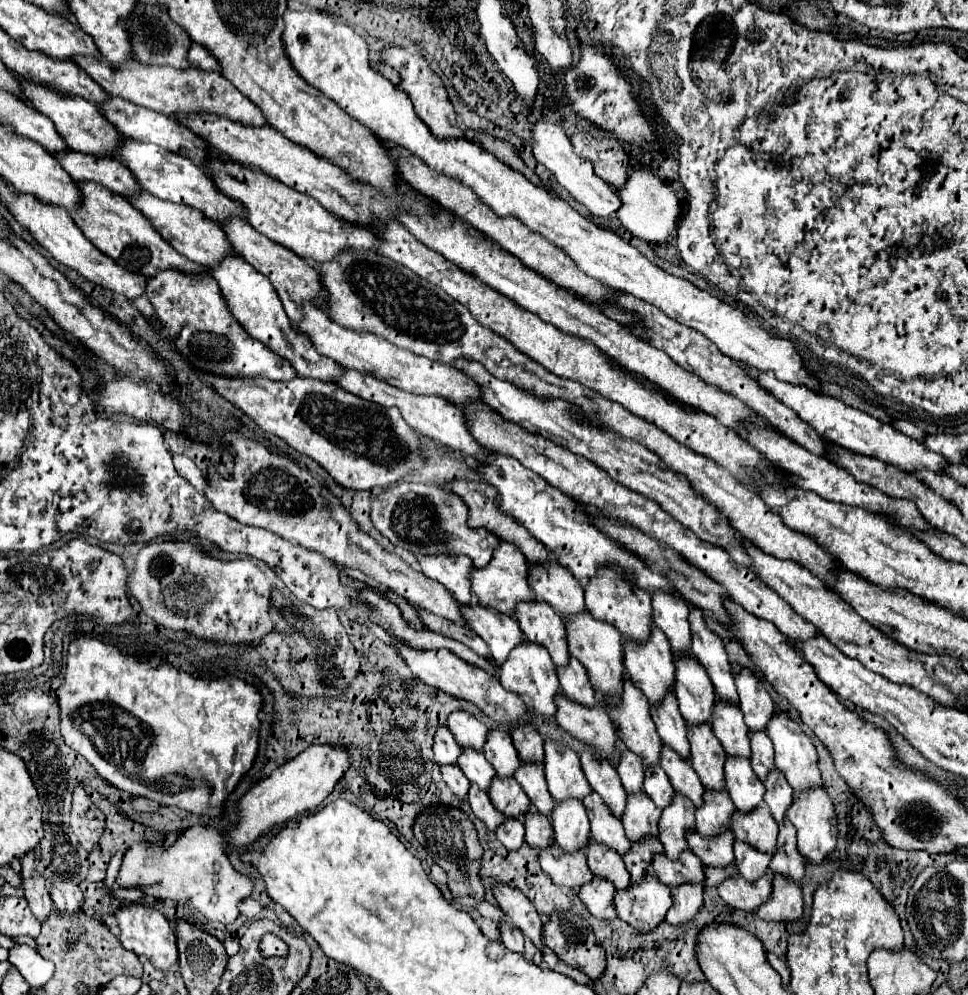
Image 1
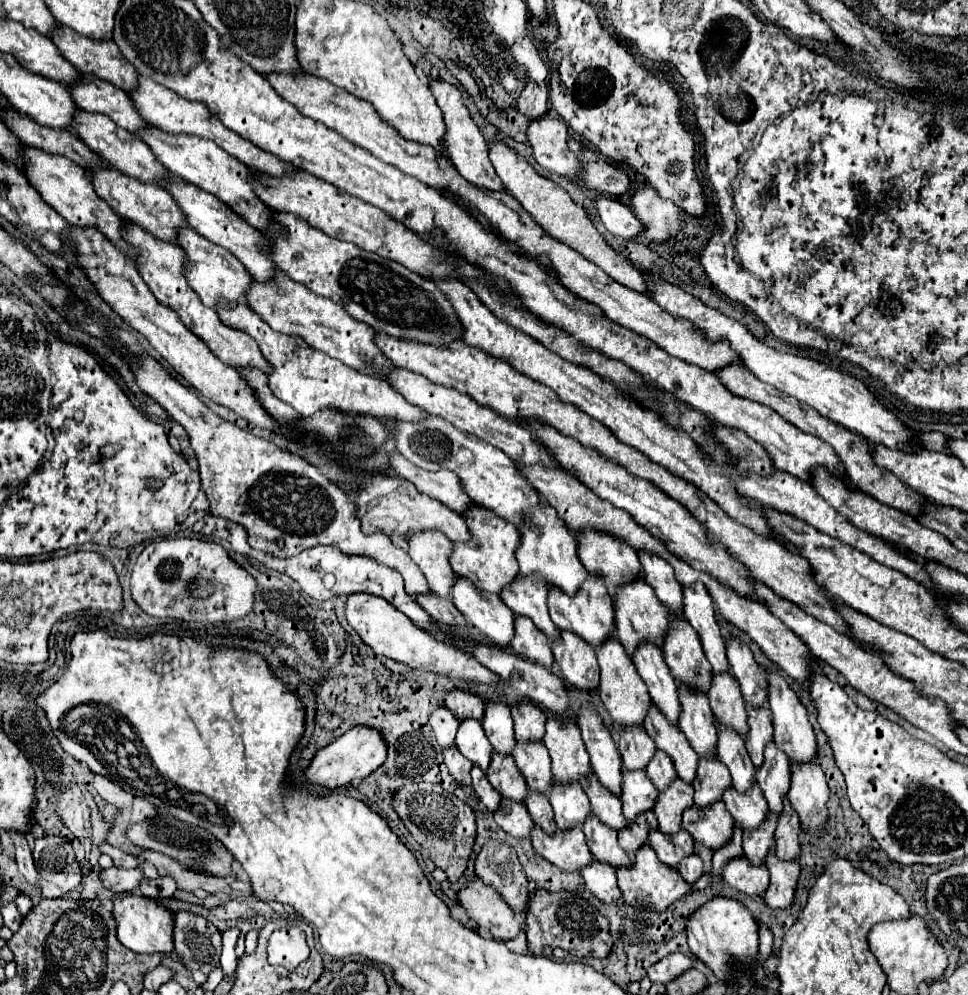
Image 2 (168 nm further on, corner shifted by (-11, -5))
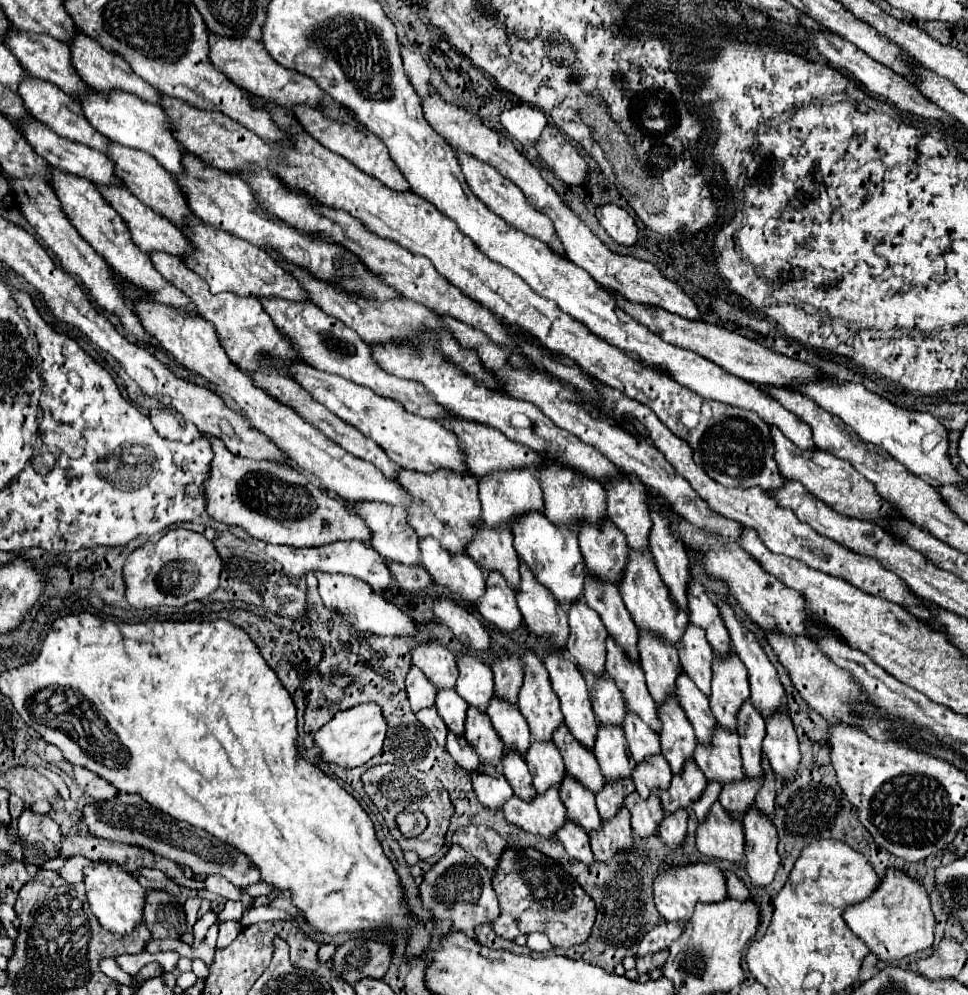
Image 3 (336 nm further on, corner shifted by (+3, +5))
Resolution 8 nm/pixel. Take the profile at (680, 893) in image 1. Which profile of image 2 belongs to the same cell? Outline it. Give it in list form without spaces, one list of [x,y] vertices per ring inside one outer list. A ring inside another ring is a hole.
[[[692,855],[692,857],[684,859],[678,865],[678,873],[684,877],[684,881],[688,885],[694,885],[702,877],[702,861],[700,861],[700,857],[698,855]]]

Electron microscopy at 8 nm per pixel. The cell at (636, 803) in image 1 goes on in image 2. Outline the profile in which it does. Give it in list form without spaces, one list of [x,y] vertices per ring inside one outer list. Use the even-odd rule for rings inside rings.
[[[624,769],[622,787],[624,787],[624,793],[620,799],[624,805],[624,817],[628,823],[632,823],[638,815],[646,811],[652,811],[652,807],[656,805],[658,789],[646,777],[646,771],[626,771]]]

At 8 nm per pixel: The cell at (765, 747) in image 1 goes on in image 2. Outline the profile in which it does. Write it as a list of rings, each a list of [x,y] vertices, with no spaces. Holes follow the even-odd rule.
[[[748,705],[748,725],[750,733],[746,737],[746,749],[756,767],[764,763],[764,747],[772,743],[772,713],[770,707],[766,705],[764,709],[754,709]]]

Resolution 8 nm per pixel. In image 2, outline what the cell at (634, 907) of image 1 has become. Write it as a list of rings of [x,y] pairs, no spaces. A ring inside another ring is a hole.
[[[648,845],[636,853],[636,861],[630,869],[618,869],[616,873],[618,873],[618,887],[622,891],[622,897],[634,909],[646,907],[656,913],[664,913],[676,899],[684,897],[688,891],[688,883],[678,875],[678,871],[660,863],[660,859],[656,859],[656,853]]]

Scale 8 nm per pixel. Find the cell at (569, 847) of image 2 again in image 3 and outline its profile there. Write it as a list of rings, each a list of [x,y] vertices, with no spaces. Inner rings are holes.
[[[556,787],[536,795],[534,801],[522,801],[514,795],[502,805],[502,811],[508,823],[542,837],[554,837],[566,821],[566,807],[562,805]]]

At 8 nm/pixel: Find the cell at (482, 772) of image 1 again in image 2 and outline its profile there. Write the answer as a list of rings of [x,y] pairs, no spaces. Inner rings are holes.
[[[476,719],[462,721],[456,735],[456,745],[460,753],[466,759],[470,759],[476,767],[480,767],[482,771],[488,769],[488,763],[492,761],[492,745],[488,743],[480,721]]]

